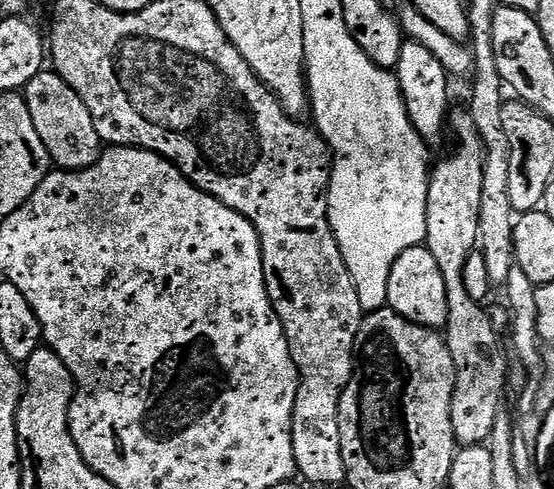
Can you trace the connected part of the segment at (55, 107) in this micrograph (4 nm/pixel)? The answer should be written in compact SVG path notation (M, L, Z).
M45 68L26 84L23 93L27 112L31 112L31 120L35 123L35 132L39 132L39 140L43 140L43 148L47 148L49 161L54 167L82 170L97 162L103 143L99 132L95 132L95 120L91 120L87 104L79 100L79 92L75 92L67 80Z

